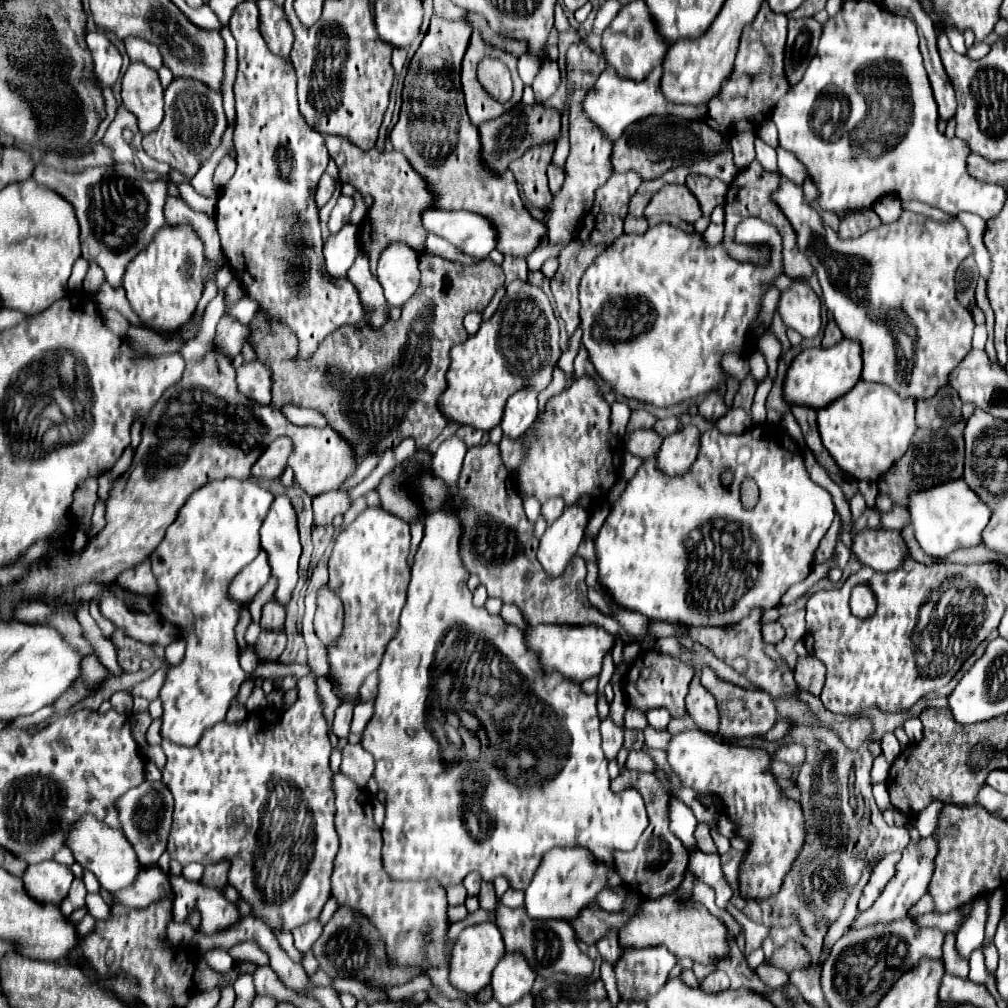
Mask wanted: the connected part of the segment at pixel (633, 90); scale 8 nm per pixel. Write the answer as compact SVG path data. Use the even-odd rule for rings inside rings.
M606 67L596 81L598 85L588 89L588 93L584 95L584 113L610 143L614 143L628 125L636 123L638 119L644 119L646 115L682 115L684 119L702 119L702 111L698 111L698 107L674 105L666 101L660 91L660 77L662 69L656 67L644 81L622 81L616 77L616 71L612 67Z

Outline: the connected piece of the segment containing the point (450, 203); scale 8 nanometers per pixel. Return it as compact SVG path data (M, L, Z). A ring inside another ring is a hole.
M432 17L428 33L426 33L420 49L416 51L414 59L434 57L434 53L438 53L438 57L442 57L444 63L452 61L452 67L410 67L412 85L406 85L406 81L404 81L400 117L398 117L398 123L394 125L394 129L390 133L390 141L392 141L396 151L400 151L402 155L408 157L414 171L418 171L418 175L424 179L428 191L434 197L434 207L454 209L454 211L464 209L464 211L472 211L472 213L478 213L478 215L486 217L498 231L496 249L500 253L528 257L538 247L538 241L544 235L544 225L540 221L536 221L526 211L526 207L520 199L518 183L516 183L514 175L510 173L510 181L504 181L504 175L496 175L484 163L484 159L480 155L482 153L482 141L480 141L480 135L478 135L478 127L474 127L470 123L468 113L466 113L464 93L462 93L462 87L460 87L460 63L462 63L470 33L472 33L472 29L470 29L468 23L454 23L454 21L444 21L440 17Z

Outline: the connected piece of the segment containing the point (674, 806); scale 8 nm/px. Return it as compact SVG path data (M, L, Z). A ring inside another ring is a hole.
M670 797L668 819L670 819L670 829L684 841L686 849L692 851L692 847L696 843L696 839L694 839L696 817L690 811L690 807L686 807L684 803L680 803L680 799L676 799L676 797Z

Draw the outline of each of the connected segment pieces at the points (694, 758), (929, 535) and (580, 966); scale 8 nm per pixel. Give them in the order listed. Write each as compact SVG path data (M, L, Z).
M684 731L672 737L668 761L684 787L700 795L716 797L722 805L722 813L736 825L736 835L748 841L748 849L738 865L740 893L754 901L778 893L798 851L804 847L806 821L802 805L784 795L778 779L770 771L770 753L766 749L732 745L702 731Z
M962 479L946 481L930 489L912 489L908 493L908 513L912 519L914 535L926 555L946 557L960 547L980 545L980 531L990 519L990 509Z
M500 905L496 909L496 925L498 929L502 931L502 937L504 937L504 945L506 945L506 951L522 951L528 959L528 963L532 965L532 969L540 975L540 977L552 977L556 973L568 973L568 975L580 975L580 977L588 977L592 973L592 961L578 949L576 945L576 933L574 929L570 927L568 921L564 919L532 919L526 915L526 909L520 907L520 909L510 909L510 907L504 907Z

